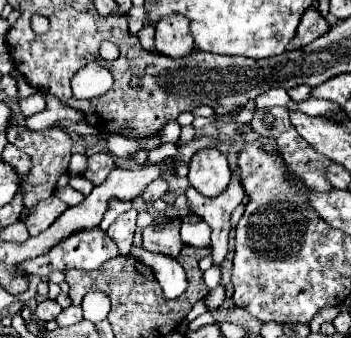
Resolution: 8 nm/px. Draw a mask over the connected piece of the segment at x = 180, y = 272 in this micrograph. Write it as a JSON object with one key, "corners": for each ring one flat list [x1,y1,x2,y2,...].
{"corners":[[131,248,131,256,141,260,145,266,149,266,159,280,165,298,179,298,181,292,187,290,187,278,181,264,169,256,163,254,151,254,141,248]]}

